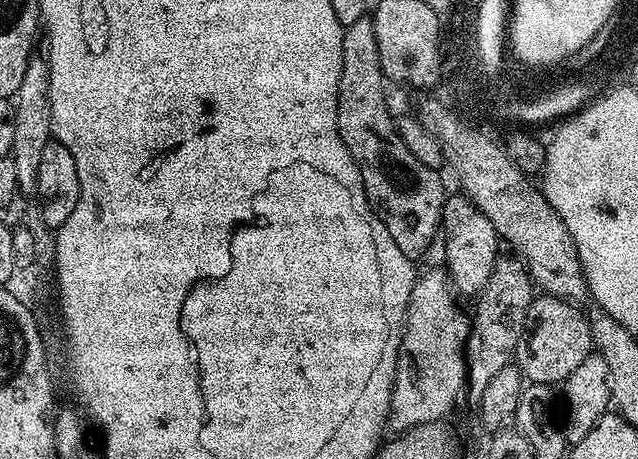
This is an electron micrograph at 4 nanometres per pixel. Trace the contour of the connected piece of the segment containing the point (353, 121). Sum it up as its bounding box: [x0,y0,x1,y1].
[337,16,449,260]

